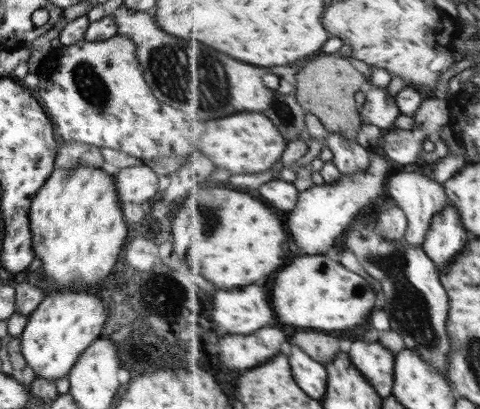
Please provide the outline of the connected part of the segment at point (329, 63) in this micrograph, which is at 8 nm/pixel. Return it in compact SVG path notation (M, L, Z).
M321 53L298 74L299 101L307 112L318 115L330 132L342 133L349 139L358 140L365 122L356 98L358 92L366 91L371 86L370 79L346 57L336 58Z

